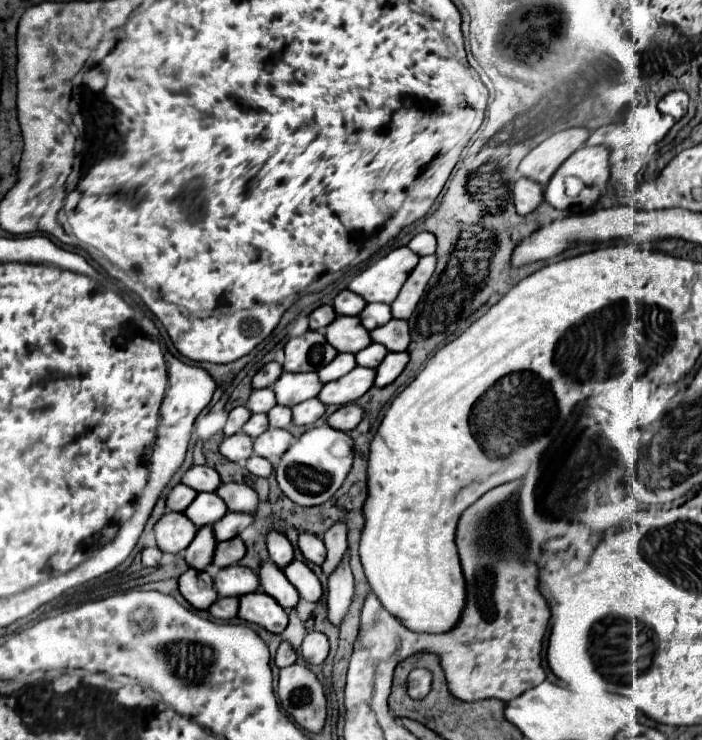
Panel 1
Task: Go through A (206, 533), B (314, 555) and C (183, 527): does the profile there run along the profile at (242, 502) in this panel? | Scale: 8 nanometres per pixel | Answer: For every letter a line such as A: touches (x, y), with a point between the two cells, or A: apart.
A: apart
B: apart
C: apart

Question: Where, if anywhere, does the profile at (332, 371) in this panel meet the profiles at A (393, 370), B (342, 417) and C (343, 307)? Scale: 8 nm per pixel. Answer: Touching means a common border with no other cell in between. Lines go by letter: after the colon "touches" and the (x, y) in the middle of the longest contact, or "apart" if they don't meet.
A: apart
B: apart
C: apart

